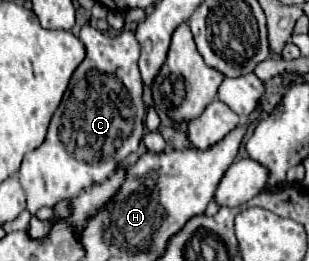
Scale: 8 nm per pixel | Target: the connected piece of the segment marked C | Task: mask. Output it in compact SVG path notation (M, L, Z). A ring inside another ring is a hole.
M82 26L78 38L86 48L86 58L72 74L70 86L52 116L46 140L24 156L18 170L30 212L42 206L52 208L106 180L122 160L138 150L144 136L146 106L142 100L142 78L138 72L140 44L136 36L124 30L116 38L108 38L98 28ZM102 148L114 148L114 158L100 154L98 150Z

